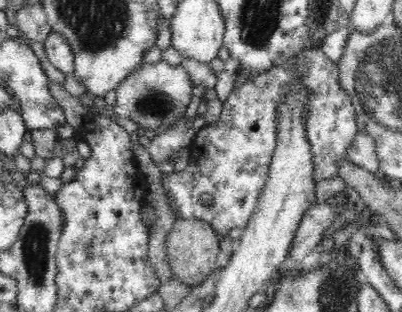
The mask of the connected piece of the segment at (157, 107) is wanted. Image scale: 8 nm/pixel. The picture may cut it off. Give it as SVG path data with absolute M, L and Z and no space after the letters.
M165 60L154 64L143 63L127 75L115 89L117 102L114 105L114 113L120 119L127 118L138 123L141 132L163 125L167 128L187 113L187 107L193 99L193 88L189 72L181 64L171 66Z

